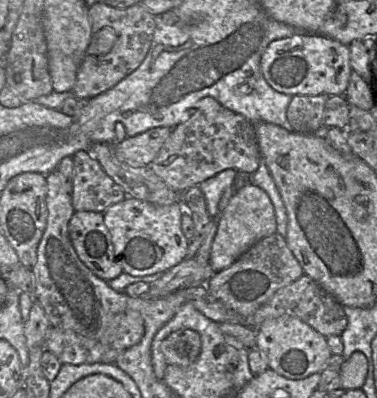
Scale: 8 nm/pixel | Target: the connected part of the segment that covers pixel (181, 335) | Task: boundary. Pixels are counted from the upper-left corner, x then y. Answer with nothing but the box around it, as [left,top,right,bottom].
[160,329,201,367]

